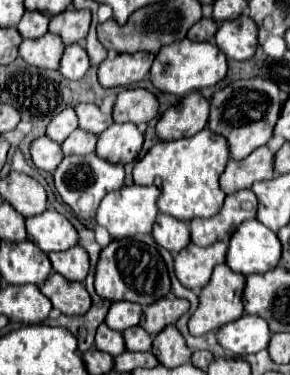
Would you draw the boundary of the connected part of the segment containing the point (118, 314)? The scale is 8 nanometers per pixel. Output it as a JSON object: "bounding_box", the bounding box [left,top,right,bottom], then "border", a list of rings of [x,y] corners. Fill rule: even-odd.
{"bounding_box":[106,302,142,332],"border":[[[112,302],[108,314],[106,314],[106,324],[112,330],[124,332],[130,326],[136,326],[142,318],[142,306],[132,304],[132,302]]]}

